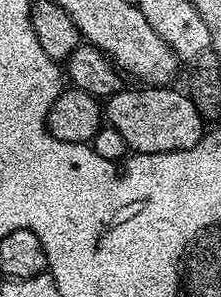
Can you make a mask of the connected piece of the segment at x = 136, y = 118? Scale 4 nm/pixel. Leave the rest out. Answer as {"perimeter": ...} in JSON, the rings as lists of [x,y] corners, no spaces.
{"perimeter":[[[134,86],[114,92],[105,101],[104,116],[110,127],[120,132],[129,151],[134,154],[160,154],[161,152],[179,152],[188,150],[202,141],[204,135],[204,119],[197,112],[196,106],[190,101],[185,91],[177,92],[174,86]]]}

